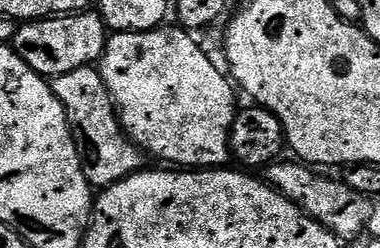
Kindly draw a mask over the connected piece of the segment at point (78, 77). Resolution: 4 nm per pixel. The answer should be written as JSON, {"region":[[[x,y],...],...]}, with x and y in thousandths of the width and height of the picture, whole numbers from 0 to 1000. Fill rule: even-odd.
{"region":[[[245,266],[197,274],[197,290],[147,302],[134,343],[145,387],[176,452],[203,609],[213,617],[213,690],[234,730],[237,754],[300,750],[374,681],[374,609],[318,512],[318,480],[308,472],[308,423],[266,319],[263,278]]]}

